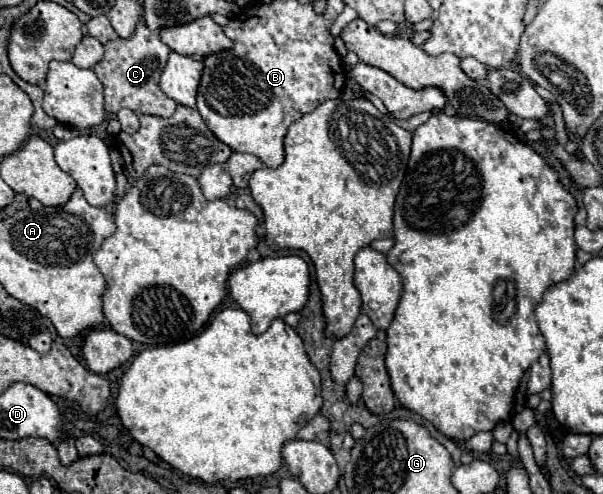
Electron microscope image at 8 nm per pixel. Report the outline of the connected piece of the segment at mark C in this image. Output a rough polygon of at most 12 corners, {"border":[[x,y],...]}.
{"border":[[140,23],[106,43],[104,109],[174,115],[158,87],[170,47]]}

